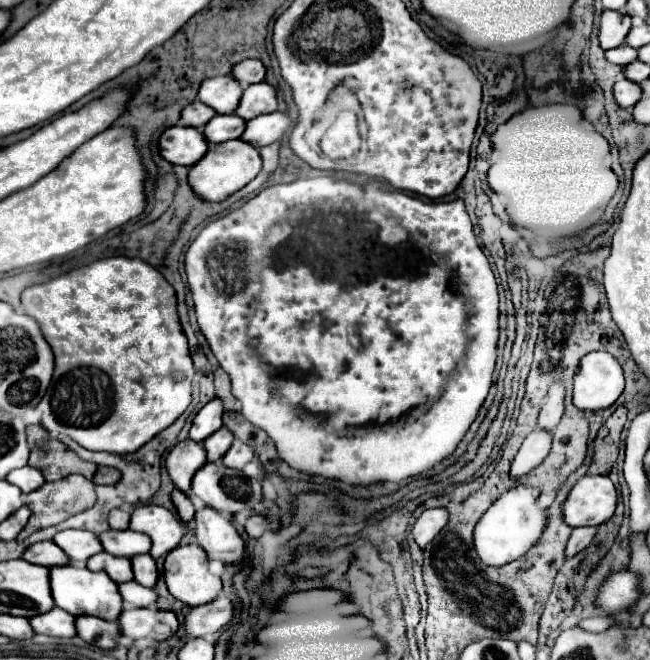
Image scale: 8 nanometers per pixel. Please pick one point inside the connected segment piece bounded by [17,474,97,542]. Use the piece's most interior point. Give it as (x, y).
(54, 502)

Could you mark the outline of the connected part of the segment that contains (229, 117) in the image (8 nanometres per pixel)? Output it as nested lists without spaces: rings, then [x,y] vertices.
[[[217,114],[203,130],[207,142],[211,144],[219,144],[219,142],[227,142],[233,138],[241,138],[241,134],[245,132],[247,120],[243,120],[237,114]]]

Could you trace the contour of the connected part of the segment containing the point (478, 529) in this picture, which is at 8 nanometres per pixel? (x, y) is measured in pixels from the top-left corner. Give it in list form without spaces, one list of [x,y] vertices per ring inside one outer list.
[[[517,484],[503,492],[477,522],[473,534],[475,550],[479,558],[489,566],[505,566],[525,556],[539,542],[547,528],[547,520],[547,510],[539,506],[539,496],[535,488],[529,484]]]

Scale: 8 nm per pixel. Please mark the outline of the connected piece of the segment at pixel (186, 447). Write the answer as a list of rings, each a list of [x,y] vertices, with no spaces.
[[[183,440],[183,442],[177,442],[175,448],[169,452],[169,456],[165,460],[165,468],[167,468],[175,488],[181,490],[183,494],[189,494],[191,480],[193,480],[195,472],[205,466],[205,462],[207,462],[207,458],[205,458],[203,444]]]

